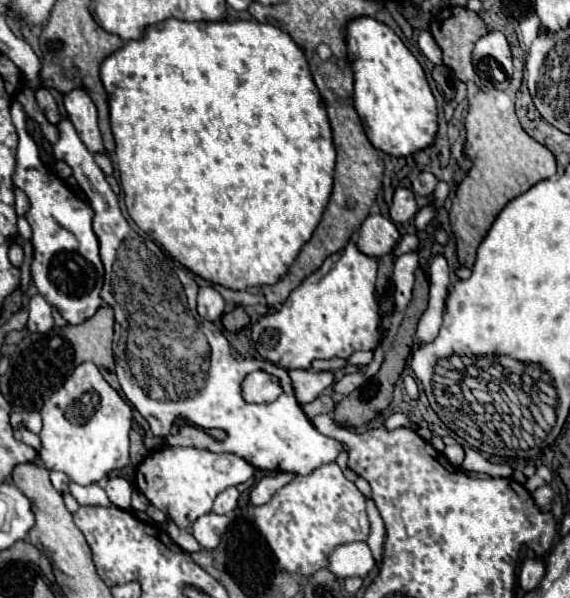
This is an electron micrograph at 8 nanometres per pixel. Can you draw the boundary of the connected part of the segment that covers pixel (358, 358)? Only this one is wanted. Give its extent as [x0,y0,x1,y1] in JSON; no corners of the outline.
[348,350,374,366]

